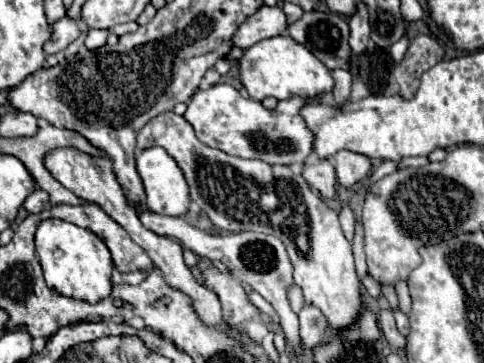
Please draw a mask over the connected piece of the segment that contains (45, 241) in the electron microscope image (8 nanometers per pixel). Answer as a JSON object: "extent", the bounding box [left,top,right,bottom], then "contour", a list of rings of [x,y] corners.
{"extent":[35,220,113,304],"contour":[[[45,220],[37,228],[35,246],[49,288],[61,292],[61,296],[85,300],[89,304],[95,304],[109,296],[113,288],[111,286],[113,258],[99,236],[65,220]]]}

